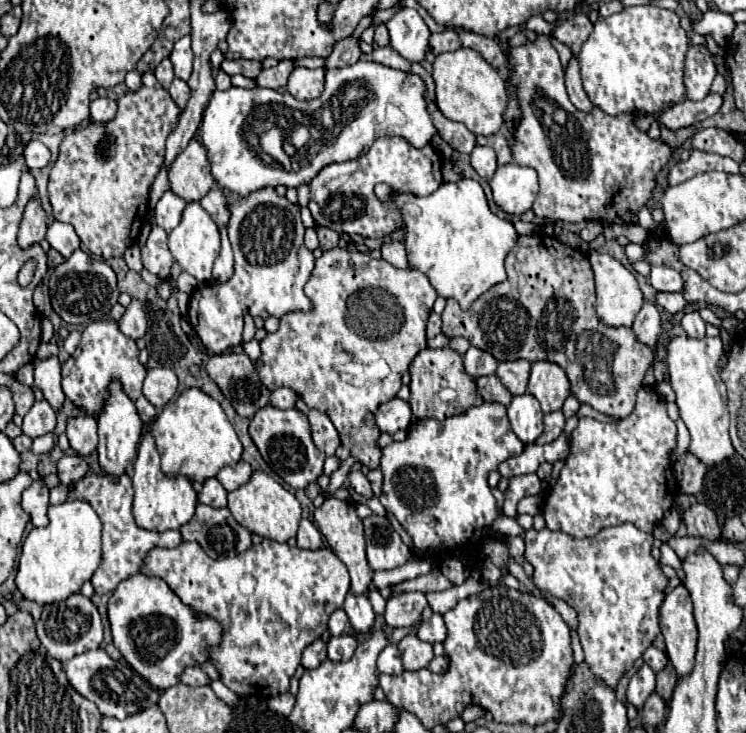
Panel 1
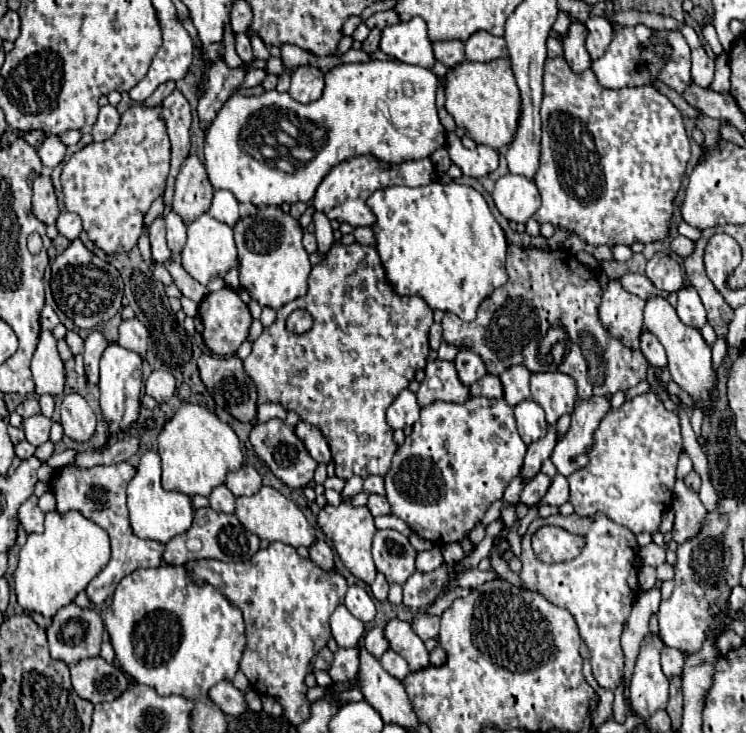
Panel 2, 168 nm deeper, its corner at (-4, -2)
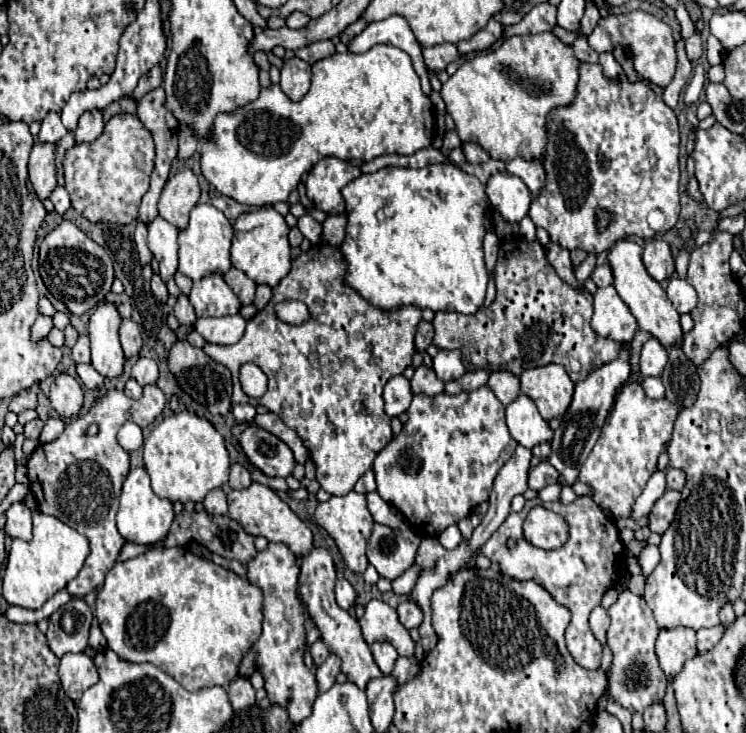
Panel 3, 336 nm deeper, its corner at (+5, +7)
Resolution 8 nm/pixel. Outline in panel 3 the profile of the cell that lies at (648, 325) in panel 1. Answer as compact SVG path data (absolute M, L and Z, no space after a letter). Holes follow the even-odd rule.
M649 338L641 350L641 374L661 376L665 364L667 364L667 350L655 338Z

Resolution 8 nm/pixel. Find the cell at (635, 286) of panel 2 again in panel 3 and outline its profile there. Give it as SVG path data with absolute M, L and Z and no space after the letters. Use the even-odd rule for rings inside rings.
M605 264L605 266L597 266L597 268L593 270L591 278L593 278L593 282L595 282L597 286L609 286L609 284L613 282L613 272L611 272L609 264Z

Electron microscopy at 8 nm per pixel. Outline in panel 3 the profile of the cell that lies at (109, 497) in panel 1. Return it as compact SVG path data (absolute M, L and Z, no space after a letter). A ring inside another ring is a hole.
M145 386L143 388L143 396L139 400L133 400L133 398L127 398L121 390L109 390L109 392L103 392L95 406L89 410L87 416L83 418L75 418L67 428L65 432L49 442L49 444L41 444L33 456L29 458L27 462L27 470L29 470L29 482L31 482L31 490L35 494L35 500L39 504L39 510L45 512L45 514L51 514L59 520L63 520L65 524L69 524L71 528L75 528L77 532L81 532L83 536L89 538L89 544L91 544L91 554L87 556L81 572L77 574L77 578L73 578L69 584L67 584L67 590L71 596L77 596L77 598L83 598L85 594L93 592L95 588L99 588L103 582L105 582L105 576L107 572L113 568L113 564L119 560L119 552L121 548L125 546L125 538L119 534L117 526L115 526L115 512L117 512L117 506L119 506L119 494L121 494L121 486L123 486L123 480L127 478L127 472L129 472L129 454L127 450L123 450L117 442L117 432L119 428L125 424L125 422L135 422L139 424L141 428L143 426L149 426L165 408L167 400L163 396L163 392L157 388L157 386ZM95 422L99 424L99 434L97 436L87 436L85 434L85 428Z

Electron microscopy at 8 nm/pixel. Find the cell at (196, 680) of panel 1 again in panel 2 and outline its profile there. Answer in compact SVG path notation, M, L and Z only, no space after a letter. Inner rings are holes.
M222 681L218 685L214 685L214 689L210 689L210 699L226 713L232 717L242 715L248 707L246 707L246 699L244 699L244 691L236 689L230 681Z

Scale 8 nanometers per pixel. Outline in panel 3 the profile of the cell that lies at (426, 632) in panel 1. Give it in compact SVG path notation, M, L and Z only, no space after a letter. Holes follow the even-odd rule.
M411 600L401 602L401 604L397 606L397 614L399 614L401 624L403 624L407 630L411 630L411 628L419 628L419 626L421 626L423 612L421 612L421 608L419 608L415 602L411 602Z

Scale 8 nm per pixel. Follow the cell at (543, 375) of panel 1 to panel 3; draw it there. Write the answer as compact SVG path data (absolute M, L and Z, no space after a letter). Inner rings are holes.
M547 364L547 366L531 368L531 370L525 370L519 378L521 378L521 392L525 396L529 396L537 404L539 414L545 420L561 418L565 414L565 410L571 404L571 396L573 396L573 386L575 384L571 382L571 378L567 376L567 372L565 372L563 366L559 366L559 364Z

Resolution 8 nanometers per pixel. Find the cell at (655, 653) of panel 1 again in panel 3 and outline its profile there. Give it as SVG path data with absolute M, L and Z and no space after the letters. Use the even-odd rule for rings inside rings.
M673 628L673 630L661 630L655 646L661 670L669 680L673 680L683 664L697 654L697 636L691 628Z

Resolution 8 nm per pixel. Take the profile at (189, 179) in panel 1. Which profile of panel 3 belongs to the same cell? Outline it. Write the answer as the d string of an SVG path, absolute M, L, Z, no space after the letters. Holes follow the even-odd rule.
M191 168L177 170L165 184L159 198L159 216L177 228L185 228L191 208L199 202L201 186Z

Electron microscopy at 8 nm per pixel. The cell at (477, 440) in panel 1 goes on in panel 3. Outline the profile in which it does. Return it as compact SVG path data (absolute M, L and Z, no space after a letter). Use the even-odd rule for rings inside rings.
M489 386L455 396L445 392L437 396L415 394L407 416L409 418L403 424L401 434L393 436L387 448L383 448L375 458L373 472L377 480L377 492L387 504L397 508L407 518L419 536L437 538L447 526L457 524L461 518L469 516L475 506L489 498L495 476L517 448L517 442L509 436L505 424L505 406L497 400Z

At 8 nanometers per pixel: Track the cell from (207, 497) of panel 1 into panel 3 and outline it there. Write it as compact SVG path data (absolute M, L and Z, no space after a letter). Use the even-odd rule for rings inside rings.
M213 488L205 500L203 506L209 514L227 514L227 494L223 488Z

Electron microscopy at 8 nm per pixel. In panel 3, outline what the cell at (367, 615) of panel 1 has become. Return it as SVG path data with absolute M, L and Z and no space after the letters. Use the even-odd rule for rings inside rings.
M339 578L337 584L335 584L335 598L337 598L337 604L343 610L349 610L357 602L357 592L355 592L355 588L353 588L353 584L349 580Z

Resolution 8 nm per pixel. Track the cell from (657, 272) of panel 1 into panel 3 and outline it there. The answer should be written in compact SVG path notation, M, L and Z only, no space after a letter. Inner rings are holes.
M649 240L643 246L643 264L647 272L657 280L669 280L675 272L675 262L671 256L671 248L665 240Z

